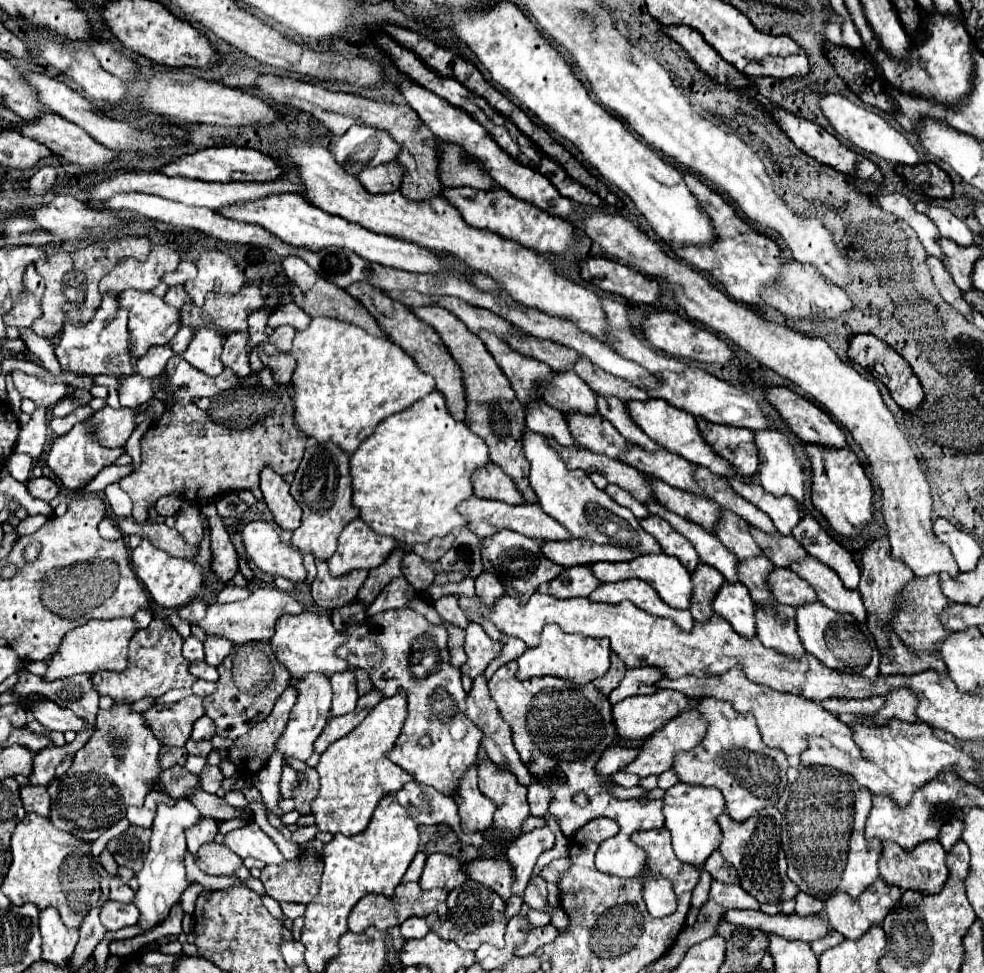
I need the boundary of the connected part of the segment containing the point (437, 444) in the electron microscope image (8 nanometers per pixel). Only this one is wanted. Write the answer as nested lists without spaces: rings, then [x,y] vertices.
[[[432,391],[410,409],[386,417],[374,433],[350,457],[352,475],[352,507],[360,511],[360,519],[378,535],[390,535],[400,543],[416,545],[428,543],[432,537],[444,537],[454,527],[462,527],[466,519],[458,515],[456,507],[472,497],[472,473],[488,463],[488,447],[482,437],[474,435],[464,423],[456,421],[448,409],[442,393]]]

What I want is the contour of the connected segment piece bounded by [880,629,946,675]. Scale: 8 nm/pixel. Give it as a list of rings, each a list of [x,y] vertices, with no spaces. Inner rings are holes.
[[[890,629],[890,651],[880,659],[882,675],[914,675],[926,671],[928,667],[936,669],[940,675],[946,675],[946,665],[938,655],[914,655],[910,647],[906,647],[898,635]]]

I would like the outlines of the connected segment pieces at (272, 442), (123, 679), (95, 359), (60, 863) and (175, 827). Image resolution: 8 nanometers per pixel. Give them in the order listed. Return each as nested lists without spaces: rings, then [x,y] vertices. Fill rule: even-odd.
[[[174,355],[166,365],[166,383],[162,379],[152,379],[154,397],[164,401],[168,411],[156,419],[146,435],[142,437],[142,465],[138,471],[120,479],[120,487],[132,499],[132,517],[138,523],[148,519],[148,509],[156,505],[156,501],[164,495],[182,497],[188,503],[206,505],[212,499],[218,499],[230,491],[256,489],[260,483],[260,471],[264,467],[274,469],[278,475],[294,473],[302,461],[306,435],[294,427],[294,407],[292,395],[286,385],[280,385],[278,393],[272,393],[272,373],[270,369],[262,369],[260,373],[252,373],[246,379],[238,379],[230,369],[224,369],[218,377],[208,377],[196,371],[184,357]],[[166,387],[172,389],[172,395],[166,393]],[[194,397],[208,397],[210,409],[202,411],[194,405]]]
[[[152,619],[152,623],[146,629],[140,629],[134,633],[128,645],[130,653],[130,667],[120,673],[94,673],[92,675],[92,685],[98,689],[100,695],[110,695],[114,701],[124,701],[124,703],[134,703],[142,697],[162,697],[170,689],[182,689],[182,687],[192,687],[196,681],[194,675],[190,675],[188,667],[190,661],[182,657],[182,637],[178,631],[168,625],[162,619]]]
[[[106,295],[102,299],[100,309],[96,311],[94,319],[88,325],[82,327],[74,327],[70,323],[66,323],[62,335],[60,335],[60,343],[56,345],[54,353],[62,365],[64,371],[72,371],[76,375],[132,375],[136,373],[134,365],[132,365],[132,357],[128,351],[128,311],[120,311],[118,309],[118,301],[112,295]],[[116,313],[116,319],[106,325],[106,317]]]
[[[28,813],[12,835],[12,855],[12,865],[2,883],[2,893],[12,905],[34,903],[40,911],[56,907],[66,927],[80,929],[82,919],[100,899],[100,875],[90,855],[90,845],[78,841],[74,835],[58,831],[50,819]]]
[[[178,799],[174,807],[168,807],[168,805],[158,807],[158,815],[152,825],[150,851],[144,859],[142,871],[136,875],[140,887],[134,893],[134,901],[132,901],[140,909],[140,923],[138,925],[140,925],[142,933],[158,927],[168,917],[172,905],[180,899],[182,891],[190,885],[190,881],[186,877],[186,869],[184,869],[184,853],[186,853],[184,831],[188,827],[192,827],[198,819],[200,819],[198,809],[186,799]]]

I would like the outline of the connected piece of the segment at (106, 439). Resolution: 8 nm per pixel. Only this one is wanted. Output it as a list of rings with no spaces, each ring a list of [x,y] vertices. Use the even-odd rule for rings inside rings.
[[[104,407],[100,411],[96,411],[94,415],[94,427],[98,427],[98,441],[104,447],[124,447],[128,437],[134,431],[134,409],[112,409],[112,407]]]

